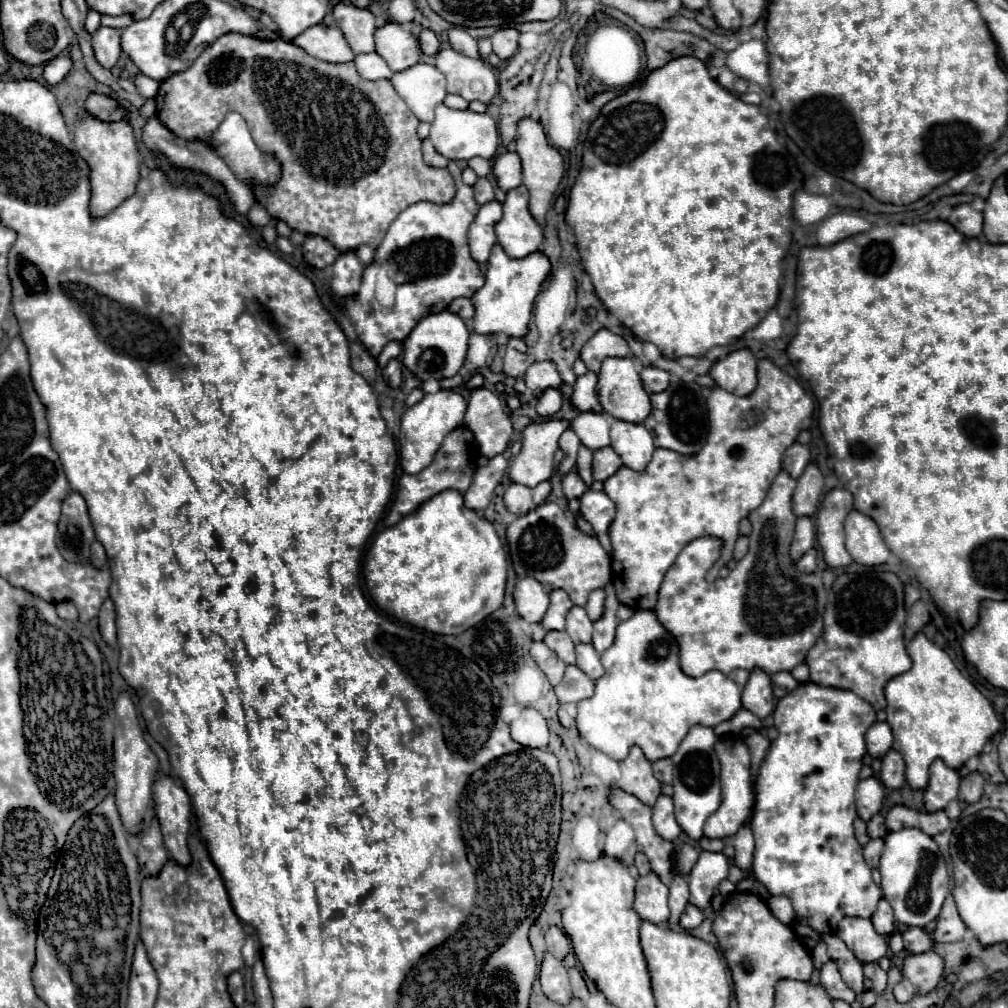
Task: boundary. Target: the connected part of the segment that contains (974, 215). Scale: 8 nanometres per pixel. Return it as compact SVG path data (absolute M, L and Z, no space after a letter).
M968 203L956 205L950 213L948 221L966 237L978 237L982 235L982 213L972 209Z

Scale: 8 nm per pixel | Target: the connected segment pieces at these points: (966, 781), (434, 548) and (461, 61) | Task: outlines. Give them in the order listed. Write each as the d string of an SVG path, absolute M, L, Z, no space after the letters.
M978 771L970 773L968 777L964 777L960 781L960 795L958 795L958 799L962 803L976 803L982 797L982 785L984 785L984 777Z
M444 491L394 527L384 529L364 559L366 589L390 617L438 635L460 635L502 606L507 579L507 552L494 525L464 505L462 493Z
M448 47L436 53L436 67L448 81L448 93L456 93L466 101L490 103L498 93L498 81L492 65L482 57L464 57Z

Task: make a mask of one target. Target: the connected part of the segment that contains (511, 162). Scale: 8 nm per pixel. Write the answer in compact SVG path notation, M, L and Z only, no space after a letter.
M506 151L494 159L492 173L496 177L496 183L500 189L510 191L522 183L522 167L520 157L512 151Z

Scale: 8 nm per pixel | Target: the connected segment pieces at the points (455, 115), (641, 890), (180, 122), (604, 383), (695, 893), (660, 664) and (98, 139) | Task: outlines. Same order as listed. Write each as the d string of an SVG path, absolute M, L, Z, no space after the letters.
M440 103L436 107L436 119L432 121L430 129L430 139L436 147L436 151L448 159L472 159L472 157L484 157L484 159L494 159L496 149L498 149L498 129L496 121L486 115L486 113L474 113L470 109L466 111L456 111Z
M648 873L636 881L634 911L650 923L666 923L668 911L668 887L654 875Z
M226 33L222 37L218 37L210 47L206 47L200 57L194 61L194 65L190 69L186 69L184 73L172 75L166 81L160 83L158 95L156 95L156 115L158 119L178 137L188 139L188 141L202 141L204 145L212 147L212 135L218 129L218 125L224 121L226 113L236 111L244 117L244 121L250 127L250 133L256 141L256 145L260 147L260 151L264 153L272 153L282 167L282 175L278 179L278 183L274 185L262 185L262 183L252 183L250 189L256 197L256 201L270 213L270 217L280 219L284 223L288 223L290 229L300 231L304 235L320 235L328 241L332 241L332 245L336 245L336 249L340 253L348 253L348 251L356 251L360 245L370 243L370 245L380 245L380 241L384 239L384 233L388 231L388 227L392 225L392 221L412 203L416 201L432 201L432 203L448 203L454 197L454 179L448 173L448 169L438 169L438 167L430 167L424 163L422 159L422 141L416 135L416 127L418 127L418 119L416 115L406 107L406 103L402 101L402 97L396 93L396 89L392 87L392 83L388 79L380 79L380 81L368 81L362 79L354 67L354 63L326 63L320 59L310 57L304 49L292 45L290 41L284 41L282 37L278 39L268 39L268 41L260 41L256 37L250 35L242 35L242 33Z
M608 357L602 361L602 369L598 373L598 397L606 413L610 413L616 419L630 421L630 423L644 423L648 413L652 411L650 395L646 393L642 381L638 363L632 357Z
M702 851L698 863L692 867L692 873L688 873L690 903L704 911L710 905L710 899L718 883L728 877L728 869L730 865L724 853Z
M636 611L630 619L616 627L612 647L602 653L602 665L606 675L596 681L594 695L578 703L576 729L594 749L610 755L616 761L622 761L632 745L638 745L650 761L672 757L690 727L716 727L718 723L732 719L738 713L738 707L742 707L742 689L728 675L720 671L708 671L694 679L682 673L676 655L676 641L658 623L654 611Z
M80 111L80 123L74 131L74 145L80 157L88 161L92 217L108 215L112 209L116 209L116 205L120 205L122 201L132 197L132 193L136 193L136 181L140 181L140 155L134 129L128 119L122 119L118 123L104 123L90 117L86 111Z

